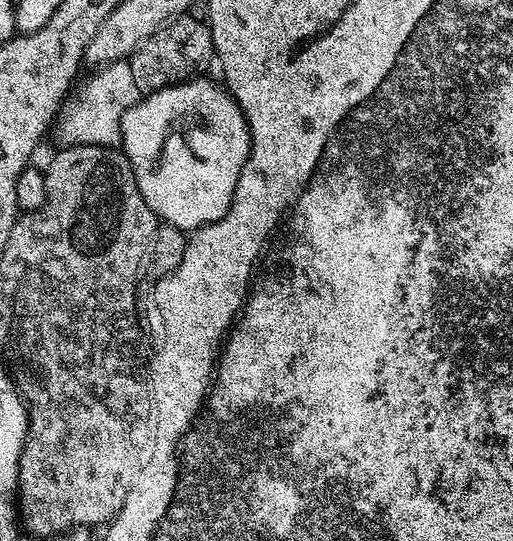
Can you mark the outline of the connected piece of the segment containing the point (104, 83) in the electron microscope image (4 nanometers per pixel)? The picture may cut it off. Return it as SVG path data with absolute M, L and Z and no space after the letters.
M126 61L106 63L94 71L97 72L81 88L78 86L61 104L55 120L55 131L57 127L57 139L61 147L99 145L120 148L121 118L139 98L135 89L135 77L131 77L131 68Z

